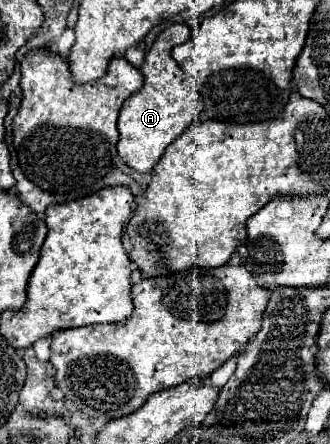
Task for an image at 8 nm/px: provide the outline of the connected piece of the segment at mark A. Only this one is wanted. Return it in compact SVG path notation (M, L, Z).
M172 24L158 34L140 68L140 72L144 74L144 86L122 104L118 118L118 154L126 166L140 174L150 172L162 158L166 146L176 140L194 120L198 120L202 112L202 102L194 88L194 80L184 74L184 70L170 56L170 50L176 44L186 42L188 36L190 28L186 24Z

